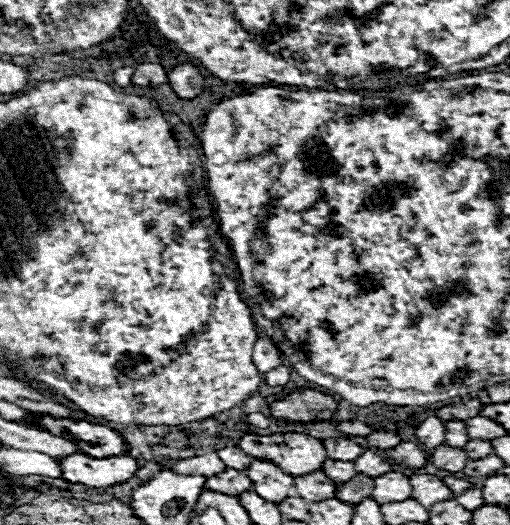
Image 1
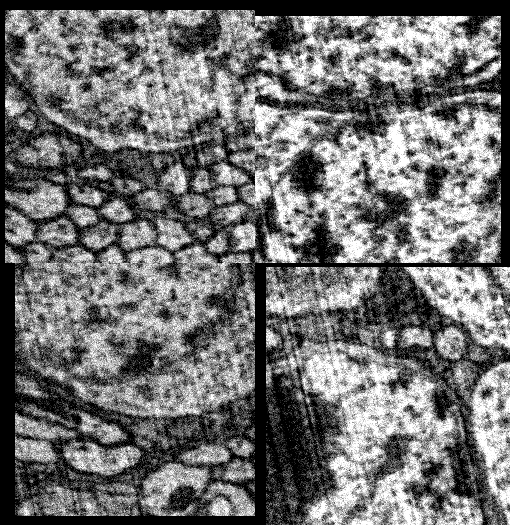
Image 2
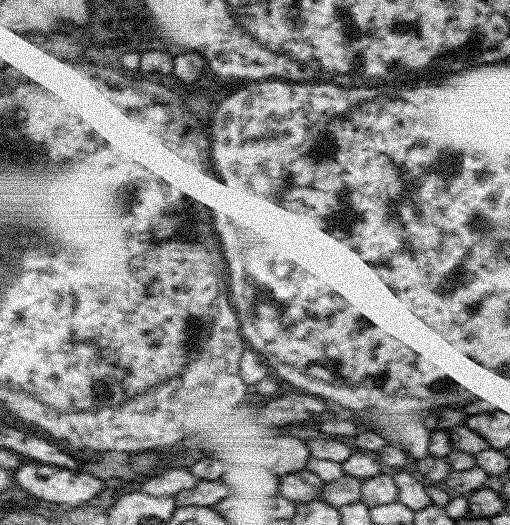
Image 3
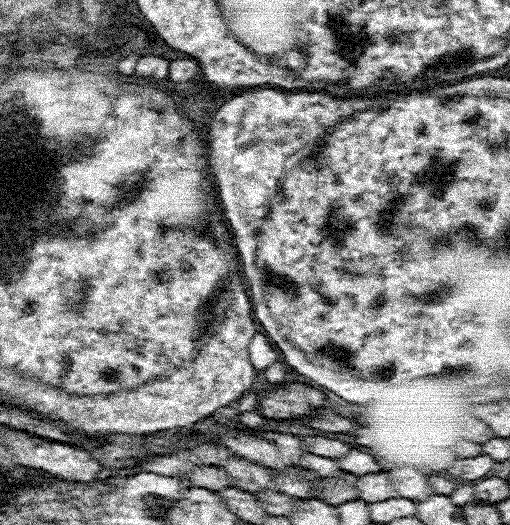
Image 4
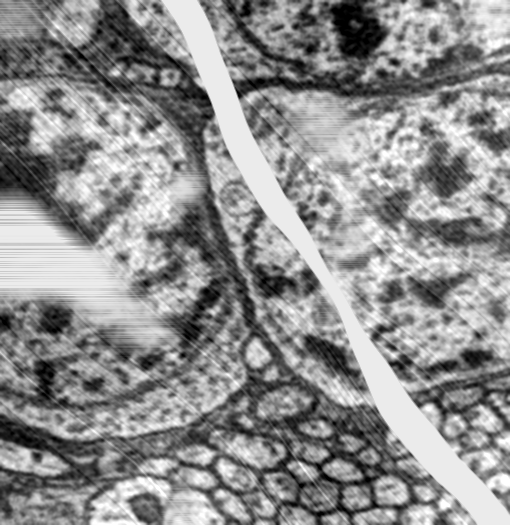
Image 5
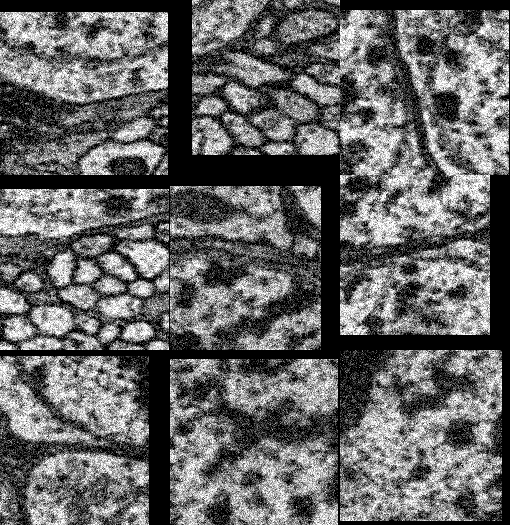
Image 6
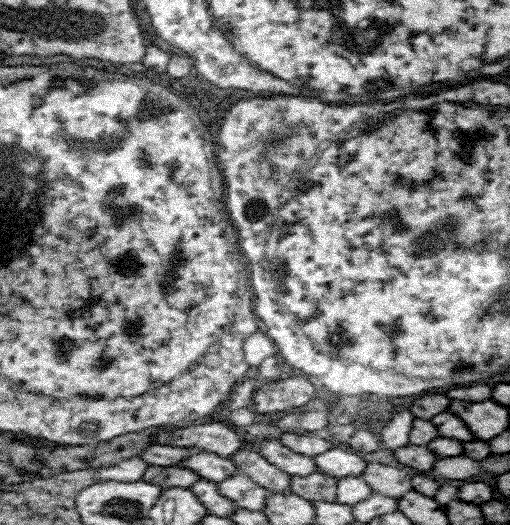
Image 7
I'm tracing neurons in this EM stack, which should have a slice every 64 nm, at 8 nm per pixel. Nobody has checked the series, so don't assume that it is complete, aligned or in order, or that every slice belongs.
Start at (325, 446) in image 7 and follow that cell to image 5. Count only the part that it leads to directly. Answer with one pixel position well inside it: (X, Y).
(310, 453)

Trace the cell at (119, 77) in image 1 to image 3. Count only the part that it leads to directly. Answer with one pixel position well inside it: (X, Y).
(131, 61)

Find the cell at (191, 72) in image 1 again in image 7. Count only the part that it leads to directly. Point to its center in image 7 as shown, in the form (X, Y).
(179, 67)

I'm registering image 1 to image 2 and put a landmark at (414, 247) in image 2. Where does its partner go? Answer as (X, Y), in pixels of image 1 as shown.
(423, 232)

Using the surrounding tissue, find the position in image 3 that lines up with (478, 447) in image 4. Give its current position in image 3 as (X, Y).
(469, 459)

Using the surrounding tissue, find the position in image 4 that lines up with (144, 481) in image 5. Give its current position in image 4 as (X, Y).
(146, 479)

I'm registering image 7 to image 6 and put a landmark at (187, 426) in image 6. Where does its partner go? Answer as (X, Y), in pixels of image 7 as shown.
(359, 242)

